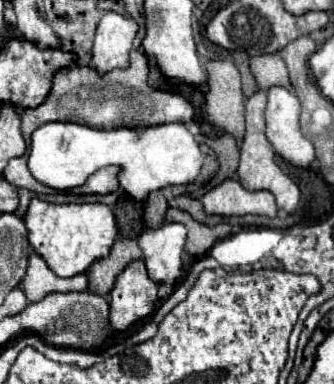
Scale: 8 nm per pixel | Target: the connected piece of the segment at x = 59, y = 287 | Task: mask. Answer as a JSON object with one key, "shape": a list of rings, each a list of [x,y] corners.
{"shape":[[[31,253],[27,273],[25,273],[19,287],[25,293],[25,297],[31,303],[35,303],[35,301],[41,301],[49,293],[85,291],[89,287],[89,279],[85,273],[69,277],[69,279],[57,277],[57,275],[53,275],[53,271],[47,267],[47,263],[37,253]]]}

